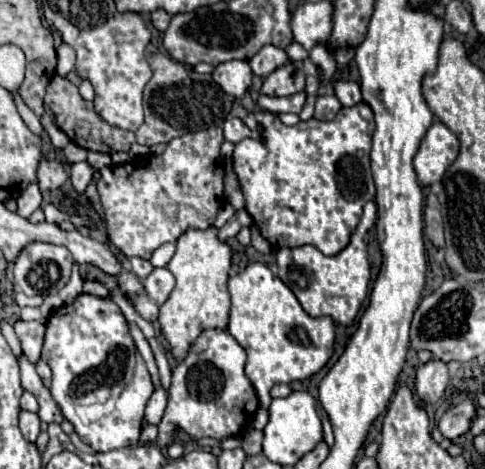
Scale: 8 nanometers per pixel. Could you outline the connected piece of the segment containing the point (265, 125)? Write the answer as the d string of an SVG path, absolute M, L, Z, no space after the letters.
M360 102L358 106L342 108L330 122L310 118L306 122L300 120L294 126L286 126L276 114L262 110L248 114L244 122L250 130L260 126L262 140L244 138L236 144L234 170L246 198L246 210L260 226L262 234L268 236L272 246L276 248L312 244L326 256L334 256L344 250L350 242L350 234L360 222L364 204L368 200L374 200L376 194L370 172L370 146L374 132L374 114L370 106L366 106L366 102Z

